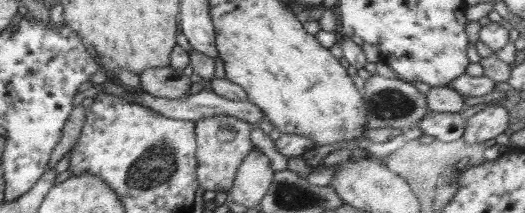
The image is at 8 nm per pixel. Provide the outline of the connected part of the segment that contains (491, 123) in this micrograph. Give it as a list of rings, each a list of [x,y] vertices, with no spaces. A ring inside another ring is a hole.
[[[502,104],[485,107],[465,121],[462,138],[473,144],[496,138],[509,128],[509,115]]]

